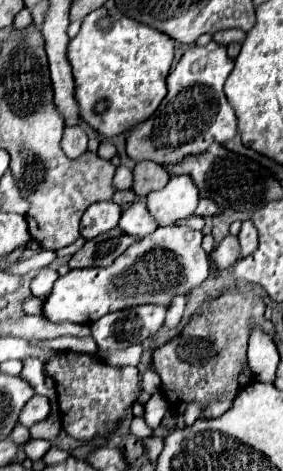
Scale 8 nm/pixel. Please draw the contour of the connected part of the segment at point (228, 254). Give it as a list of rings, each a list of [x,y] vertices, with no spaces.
[[[227,235],[219,247],[211,253],[211,261],[215,265],[217,271],[225,271],[231,265],[235,265],[235,261],[241,259],[241,249],[239,249],[239,239],[233,235]]]

